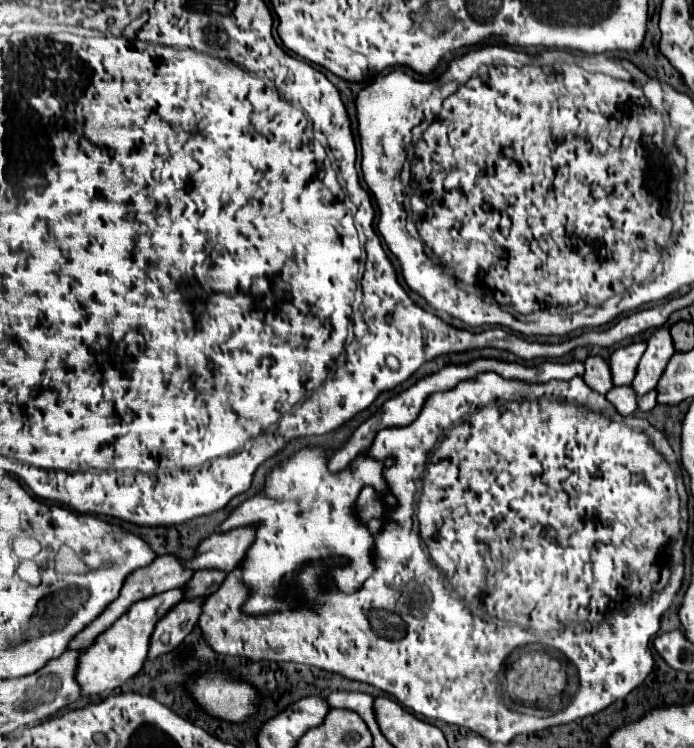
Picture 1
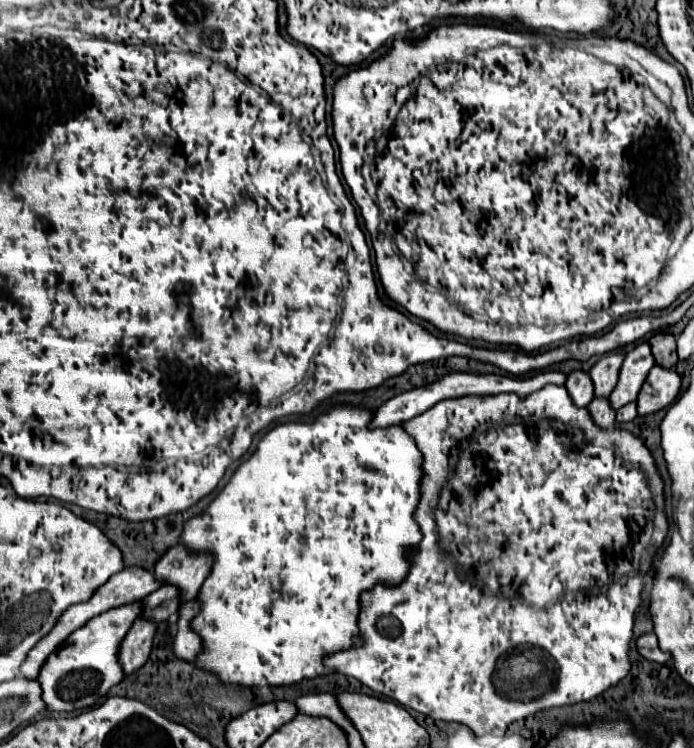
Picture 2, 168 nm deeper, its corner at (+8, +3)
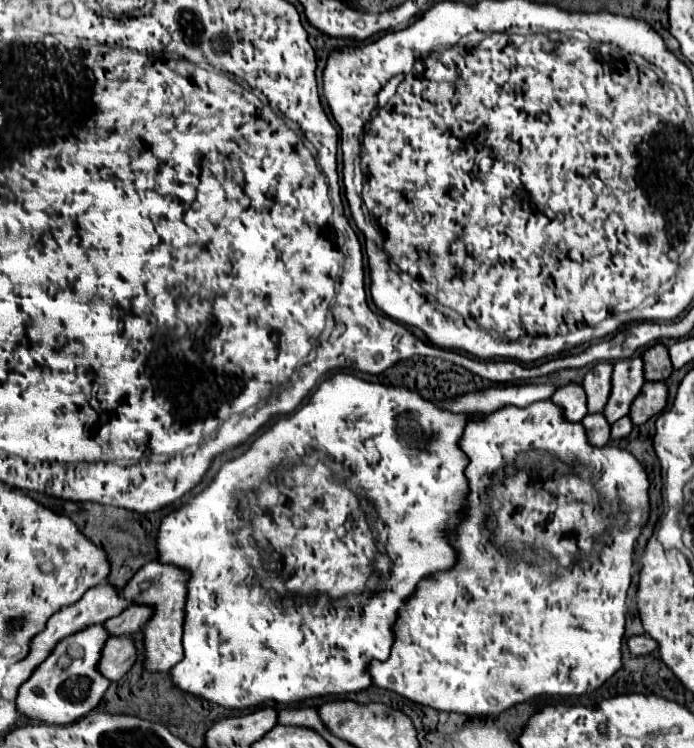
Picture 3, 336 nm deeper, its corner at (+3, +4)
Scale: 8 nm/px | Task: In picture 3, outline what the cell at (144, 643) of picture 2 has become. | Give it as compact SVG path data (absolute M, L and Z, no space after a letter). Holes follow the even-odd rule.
M112 636L104 646L98 668L114 682L120 680L134 666L136 656L136 644L132 636Z

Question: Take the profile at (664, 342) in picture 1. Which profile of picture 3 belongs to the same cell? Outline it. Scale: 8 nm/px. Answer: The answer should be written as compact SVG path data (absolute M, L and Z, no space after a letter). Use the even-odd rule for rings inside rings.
M632 356L628 360L618 360L614 364L612 376L612 394L604 408L604 416L610 424L620 420L630 412L630 406L644 386L644 360L642 356Z

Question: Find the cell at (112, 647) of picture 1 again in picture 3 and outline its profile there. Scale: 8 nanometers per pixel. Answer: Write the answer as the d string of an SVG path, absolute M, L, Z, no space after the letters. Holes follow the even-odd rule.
M94 624L56 644L52 654L34 670L30 680L22 684L16 698L16 706L20 708L20 712L28 718L50 722L50 724L72 724L84 718L88 712L92 712L110 686L110 680L98 670L102 648L108 636L110 634L104 628L104 624ZM64 654L70 658L70 666L66 668L58 666L58 658Z

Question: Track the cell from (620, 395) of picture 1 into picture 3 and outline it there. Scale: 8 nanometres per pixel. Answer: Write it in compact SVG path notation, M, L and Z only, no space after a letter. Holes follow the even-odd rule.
M602 412L586 414L582 424L584 424L584 428L588 432L588 440L592 440L592 444L606 446L610 442L610 424Z

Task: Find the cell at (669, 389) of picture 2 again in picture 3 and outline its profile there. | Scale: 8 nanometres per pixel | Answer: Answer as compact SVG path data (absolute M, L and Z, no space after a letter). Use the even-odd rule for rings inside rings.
M646 382L642 394L636 396L630 408L634 424L644 424L652 416L660 414L668 404L668 386L664 382Z

